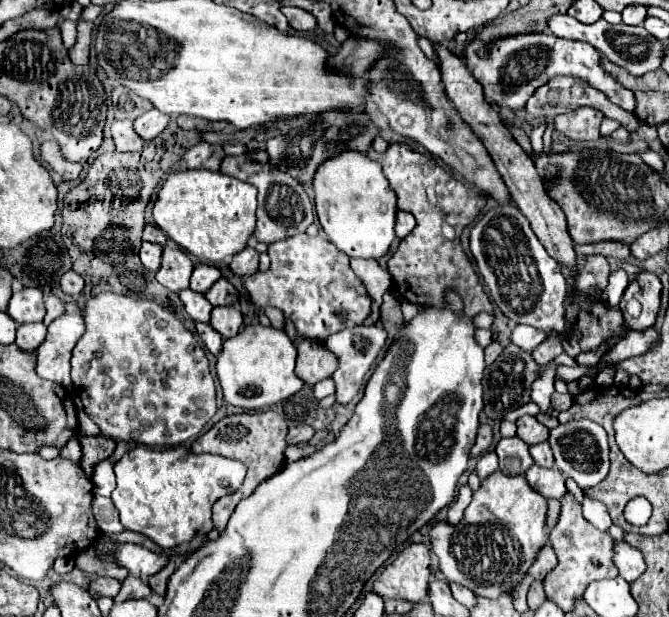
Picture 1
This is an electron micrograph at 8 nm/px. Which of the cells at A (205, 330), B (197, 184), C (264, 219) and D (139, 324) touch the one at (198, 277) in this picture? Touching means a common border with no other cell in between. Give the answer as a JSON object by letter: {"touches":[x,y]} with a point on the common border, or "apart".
{"A":"apart","B":{"touches":[208,262]},"C":"apart","D":"apart"}

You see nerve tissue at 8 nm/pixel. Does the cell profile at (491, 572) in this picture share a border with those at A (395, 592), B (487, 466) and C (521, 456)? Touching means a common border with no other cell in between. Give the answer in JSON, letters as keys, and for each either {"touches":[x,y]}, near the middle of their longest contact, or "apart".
{"A":{"touches":[432,552]},"B":{"touches":[490,474]},"C":{"touches":[510,474]}}

